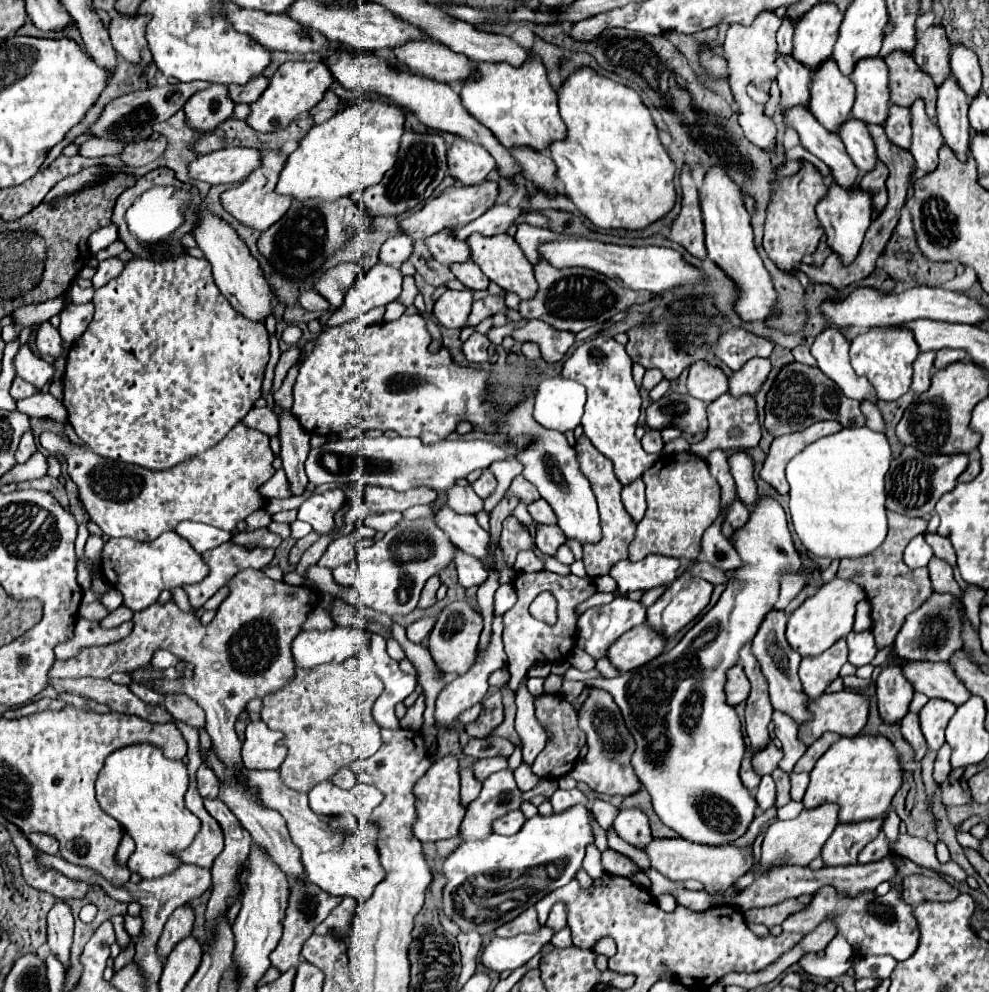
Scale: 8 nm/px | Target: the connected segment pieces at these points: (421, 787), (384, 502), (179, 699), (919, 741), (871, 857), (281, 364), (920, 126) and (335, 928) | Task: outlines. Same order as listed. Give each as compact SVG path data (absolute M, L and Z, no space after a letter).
M444 756L438 758L430 770L416 782L414 796L416 796L416 810L418 818L412 826L414 836L420 842L438 842L446 838L454 838L460 830L460 822L464 818L464 808L460 804L460 778L458 778L458 758Z
M366 486L366 508L370 514L382 514L388 510L404 512L416 504L432 504L438 494L430 488L414 488L406 492L396 492L380 486Z
M168 694L166 696L166 702L164 702L166 710L180 722L188 722L192 728L196 730L202 730L204 724L206 724L206 718L204 718L204 710L194 702L190 700L188 696L184 694Z
M908 712L902 722L902 734L904 738L910 742L910 746L914 748L916 752L916 762L920 762L924 758L924 754L928 752L928 746L926 746L926 740L924 740L924 734L920 730L920 724L918 724L918 714L916 712Z
M880 832L880 836L876 840L872 840L860 854L858 854L858 864L870 864L870 862L878 862L882 858L886 858L890 854L888 850L888 842L886 836Z
M292 346L290 350L286 350L282 356L280 356L280 360L278 360L278 364L276 364L276 372L274 372L274 384L272 384L272 394L282 386L282 382L284 382L284 378L286 378L286 374L288 374L288 370L294 366L294 362L298 360L298 348L296 346Z
M916 100L910 108L912 112L912 156L916 160L916 170L928 174L938 166L938 150L944 146L942 134L934 120L924 112L924 102Z
M342 898L342 902L332 910L332 914L314 932L320 936L332 934L334 938L346 940L352 930L352 918L354 918L352 908L356 908L356 906L358 906L358 902L354 902L354 898Z

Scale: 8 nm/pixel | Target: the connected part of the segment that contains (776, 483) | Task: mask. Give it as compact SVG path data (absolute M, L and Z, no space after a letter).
M828 420L828 422L816 422L802 432L794 432L794 434L786 434L786 436L776 438L772 442L770 452L768 452L764 466L760 470L760 478L764 482L768 482L772 488L776 488L778 494L788 494L788 482L784 476L784 468L786 468L788 460L792 460L808 444L812 444L818 438L824 438L828 434L834 434L838 430L842 430L842 426L834 420Z

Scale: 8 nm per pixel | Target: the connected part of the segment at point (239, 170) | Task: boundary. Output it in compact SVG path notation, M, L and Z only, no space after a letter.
M228 146L192 160L188 166L188 176L208 184L238 184L258 166L258 150Z

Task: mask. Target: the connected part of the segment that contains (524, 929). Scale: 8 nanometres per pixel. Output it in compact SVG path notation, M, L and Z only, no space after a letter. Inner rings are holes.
M532 906L524 911L520 916L517 916L512 922L506 922L506 926L500 926L496 930L496 936L502 938L510 938L516 934L534 934L538 932L540 924L538 924L537 912ZM526 914L526 916L524 916ZM514 922L514 924L512 924Z

